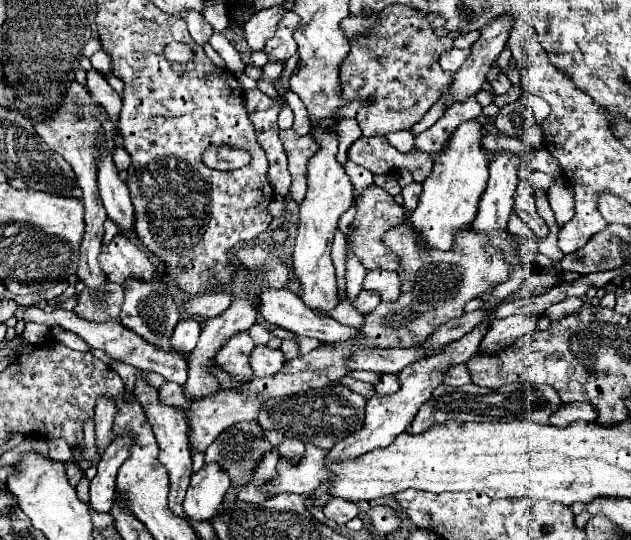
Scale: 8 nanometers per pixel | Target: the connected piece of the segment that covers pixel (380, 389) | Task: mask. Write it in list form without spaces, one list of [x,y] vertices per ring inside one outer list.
[[[380,373],[380,381],[378,381],[378,385],[374,385],[374,389],[376,389],[376,393],[380,397],[388,397],[388,395],[396,393],[400,389],[398,373],[396,375],[384,375],[384,373]]]

